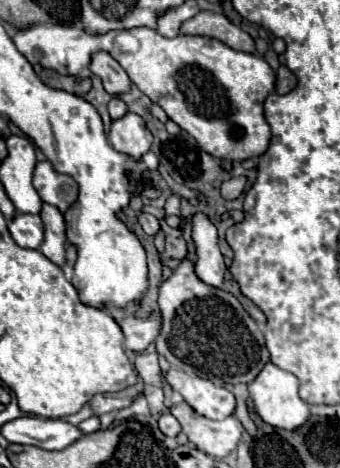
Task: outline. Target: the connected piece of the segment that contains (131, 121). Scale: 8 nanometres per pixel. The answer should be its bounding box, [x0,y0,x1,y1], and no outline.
[108,111,152,159]

